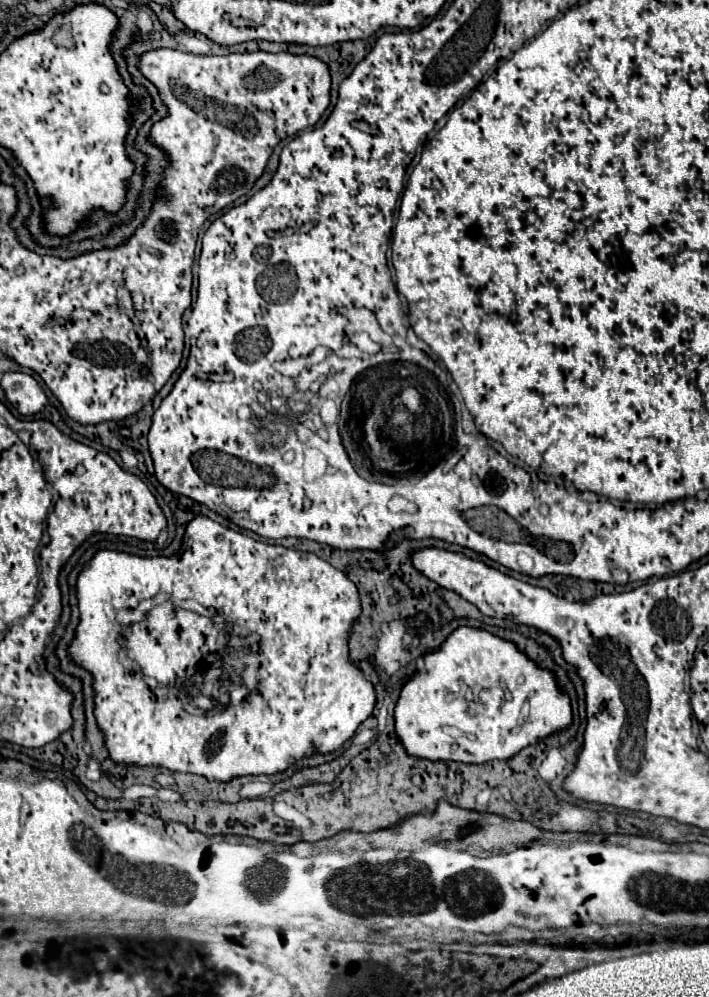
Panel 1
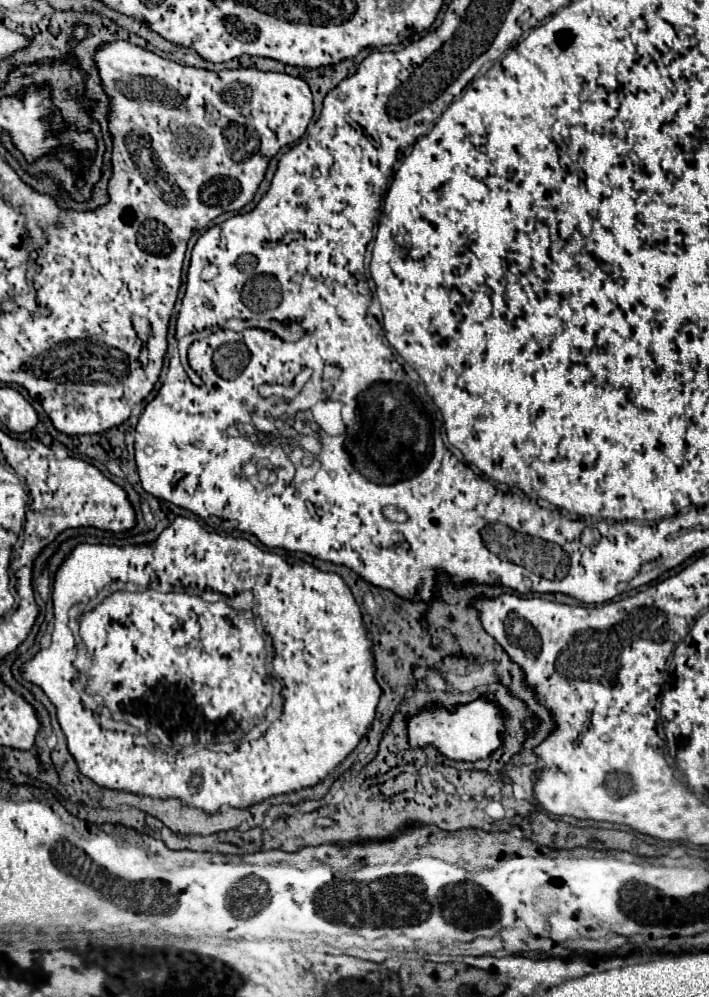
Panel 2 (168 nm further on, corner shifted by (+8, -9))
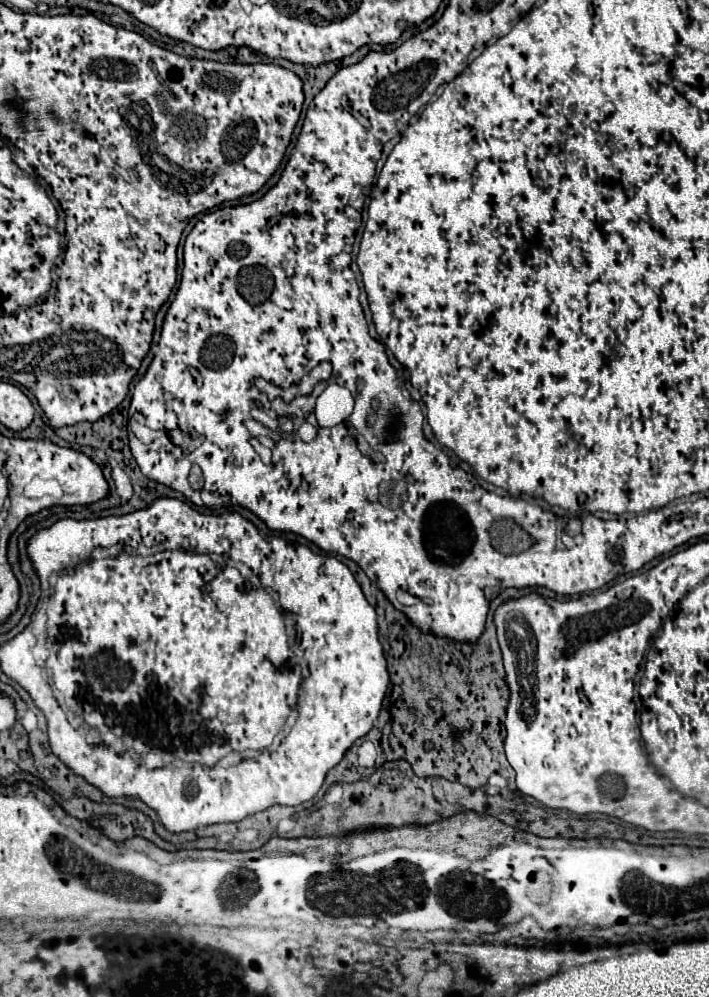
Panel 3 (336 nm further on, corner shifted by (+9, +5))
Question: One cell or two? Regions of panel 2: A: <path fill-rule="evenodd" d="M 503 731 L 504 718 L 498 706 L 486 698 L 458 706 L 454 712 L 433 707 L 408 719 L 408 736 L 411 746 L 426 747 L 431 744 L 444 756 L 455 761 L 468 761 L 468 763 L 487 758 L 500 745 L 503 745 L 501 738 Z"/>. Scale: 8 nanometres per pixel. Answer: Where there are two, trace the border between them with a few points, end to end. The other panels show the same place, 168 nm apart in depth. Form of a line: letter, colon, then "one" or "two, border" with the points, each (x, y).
A: one

